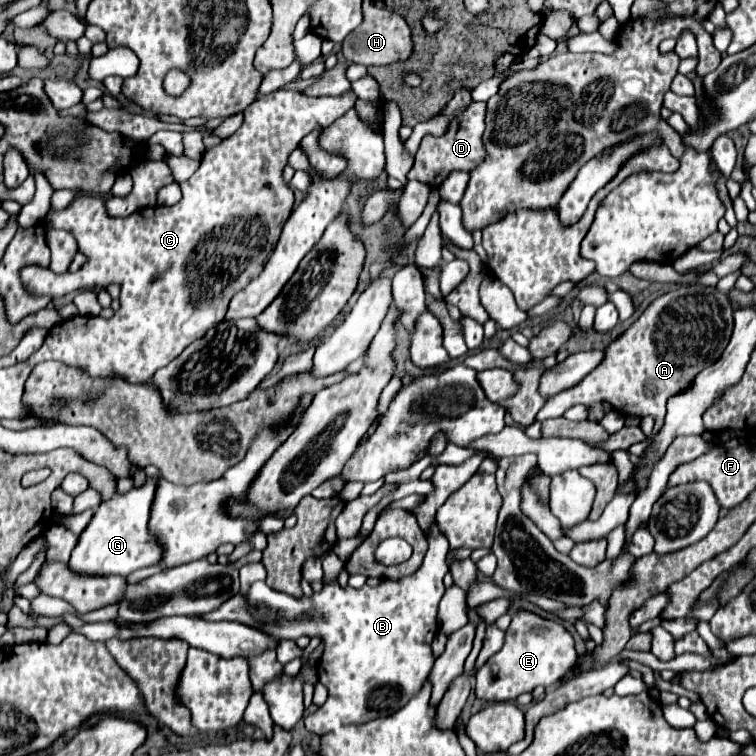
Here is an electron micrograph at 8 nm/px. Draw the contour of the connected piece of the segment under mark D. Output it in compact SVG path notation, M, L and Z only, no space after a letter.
M464 87L458 89L454 93L454 97L448 101L448 105L442 109L444 115L454 115L458 109L462 109L456 117L450 119L450 125L446 129L444 135L434 137L434 135L424 135L420 149L416 153L416 161L412 165L412 169L408 171L406 179L408 181L420 181L426 185L434 185L440 187L444 183L444 179L448 179L448 175L452 171L468 171L472 173L480 163L484 163L486 159L486 147L484 147L484 129L486 129L486 103L478 103L472 99L472 89Z

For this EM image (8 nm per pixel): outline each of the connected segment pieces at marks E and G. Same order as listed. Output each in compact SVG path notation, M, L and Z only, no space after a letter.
M518 609L506 631L504 647L476 673L476 697L484 701L514 701L518 695L530 693L538 685L552 687L564 677L576 659L578 653L574 649L572 633L562 623L540 617L528 609Z
M146 481L140 489L130 489L124 495L114 495L108 501L102 501L90 519L88 527L80 533L78 543L70 557L70 571L88 577L106 577L106 575L130 575L142 567L160 563L162 549L150 541L148 531L148 513L154 499L154 481Z

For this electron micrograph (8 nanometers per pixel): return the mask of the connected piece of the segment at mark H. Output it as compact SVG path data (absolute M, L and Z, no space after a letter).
M364 1L362 9L364 9L362 25L342 41L344 57L350 63L358 63L364 67L372 67L372 65L380 67L380 65L390 65L394 61L406 61L414 51L408 23L398 13L392 13L388 9L378 9L370 1Z

